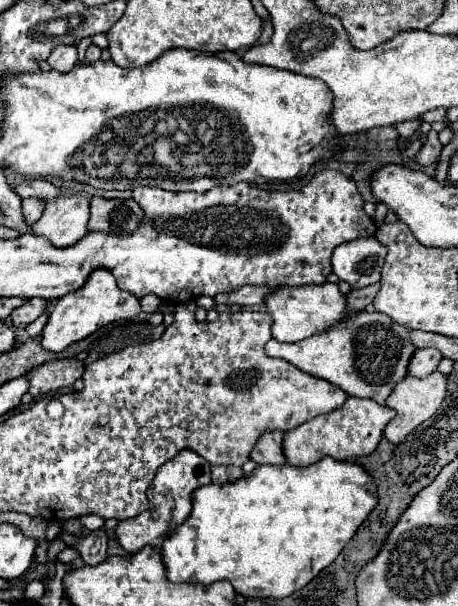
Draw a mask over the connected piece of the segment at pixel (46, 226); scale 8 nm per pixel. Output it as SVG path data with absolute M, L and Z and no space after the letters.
M61 195L45 205L43 217L33 225L35 235L45 235L55 247L77 243L87 233L89 197Z

